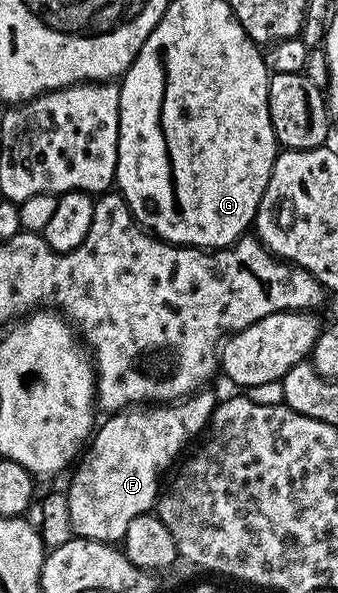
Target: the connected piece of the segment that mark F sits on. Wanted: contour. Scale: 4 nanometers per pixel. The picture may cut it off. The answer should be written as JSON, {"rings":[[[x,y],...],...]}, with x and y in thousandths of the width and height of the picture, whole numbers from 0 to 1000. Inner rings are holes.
{"rings":[[[607,653],[530,676],[441,680],[314,702],[314,710],[284,718],[237,772],[240,786],[234,777],[213,793],[216,806],[192,838],[207,894],[257,909],[355,914],[388,875],[444,863],[462,853],[470,836],[464,809],[476,796],[550,762],[547,749],[568,737],[592,739],[609,728],[618,703],[645,680],[648,669]]]}

